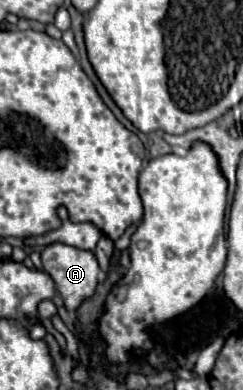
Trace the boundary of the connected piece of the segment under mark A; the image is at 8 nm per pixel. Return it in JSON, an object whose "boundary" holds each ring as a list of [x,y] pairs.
{"boundary":[[[53,242],[41,250],[41,262],[63,296],[67,310],[75,312],[75,308],[95,292],[99,264],[91,250]]]}

